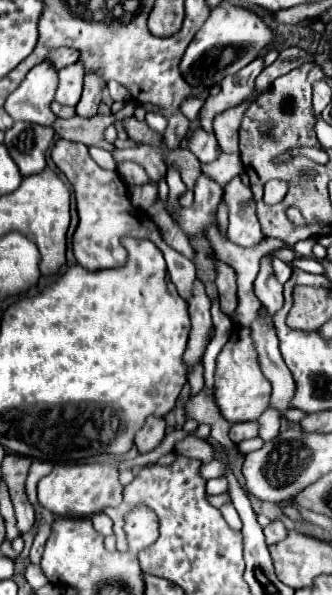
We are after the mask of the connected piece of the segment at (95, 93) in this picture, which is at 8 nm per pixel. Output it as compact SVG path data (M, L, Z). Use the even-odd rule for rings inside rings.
M98 74L84 76L84 94L82 94L80 104L76 106L78 116L94 116L98 112L104 86L106 86L106 82L102 82L102 78L98 78Z

